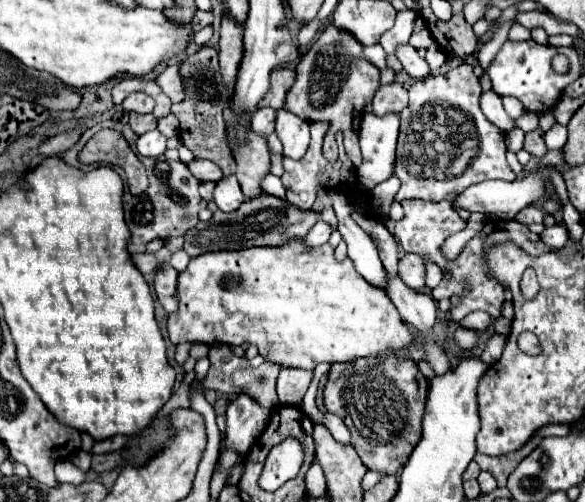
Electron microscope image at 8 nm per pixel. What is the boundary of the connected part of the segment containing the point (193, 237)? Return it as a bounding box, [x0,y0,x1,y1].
[183,193,319,257]

